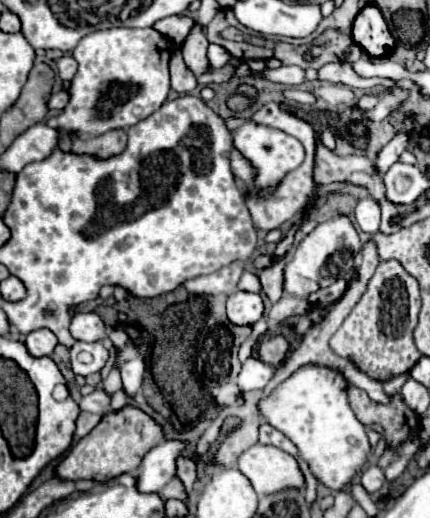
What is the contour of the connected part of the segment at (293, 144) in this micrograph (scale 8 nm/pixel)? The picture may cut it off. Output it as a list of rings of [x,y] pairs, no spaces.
[[[246,120],[242,126],[232,130],[232,140],[234,140],[234,148],[256,170],[254,186],[258,190],[258,196],[272,194],[278,188],[278,184],[284,180],[284,176],[290,170],[298,168],[302,164],[302,160],[304,160],[304,148],[302,148],[302,144],[294,136],[290,136],[290,134],[278,130],[278,128],[258,124],[254,120]]]

